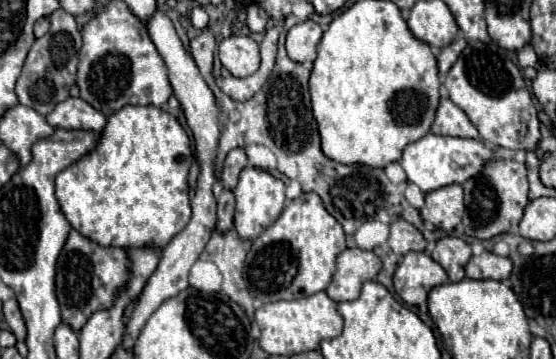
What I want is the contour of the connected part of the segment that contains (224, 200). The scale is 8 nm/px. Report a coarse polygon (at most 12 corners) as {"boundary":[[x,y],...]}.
{"boundary":[[223,190],[217,200],[219,230],[233,226],[235,196]]}

